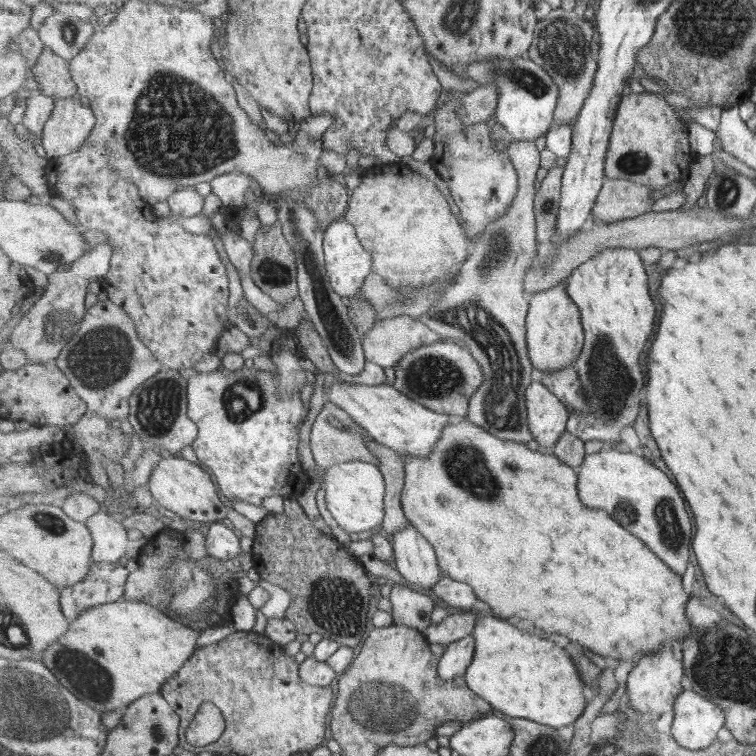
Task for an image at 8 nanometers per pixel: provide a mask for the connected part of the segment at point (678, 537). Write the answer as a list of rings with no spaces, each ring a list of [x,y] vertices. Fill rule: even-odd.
[[[605,447],[597,453],[588,454],[577,472],[578,494],[585,506],[607,511],[620,526],[646,542],[667,566],[673,568],[675,574],[681,577],[685,574],[687,564],[691,562],[693,522],[685,510],[685,498],[663,470],[631,451],[619,452]],[[663,500],[681,500],[683,518],[657,518],[655,512]]]

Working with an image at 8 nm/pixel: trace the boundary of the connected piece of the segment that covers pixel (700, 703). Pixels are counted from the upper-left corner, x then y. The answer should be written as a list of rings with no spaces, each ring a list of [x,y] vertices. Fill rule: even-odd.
[[[694,689],[679,694],[673,711],[671,734],[681,747],[693,752],[717,744],[720,730],[726,726],[723,707]]]

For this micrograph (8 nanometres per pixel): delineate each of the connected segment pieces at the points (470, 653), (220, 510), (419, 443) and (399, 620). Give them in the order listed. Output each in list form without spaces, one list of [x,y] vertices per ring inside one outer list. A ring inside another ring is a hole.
[[[473,634],[448,645],[439,661],[439,676],[447,682],[464,676],[473,662],[476,646]]]
[[[167,455],[165,459],[161,459],[147,485],[157,504],[193,522],[220,522],[227,518],[232,509],[221,502],[223,497],[211,474],[201,465],[197,466],[179,455]]]
[[[337,383],[325,387],[323,398],[345,410],[359,423],[372,438],[403,455],[419,455],[427,457],[437,441],[443,435],[445,425],[453,419],[447,414],[439,414],[423,403],[409,398],[394,385],[380,384],[369,386],[363,384]]]
[[[401,584],[392,585],[390,602],[395,625],[405,625],[422,633],[434,624],[433,598]]]

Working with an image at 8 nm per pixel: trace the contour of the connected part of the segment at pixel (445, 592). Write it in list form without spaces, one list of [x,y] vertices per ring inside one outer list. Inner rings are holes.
[[[444,573],[441,574],[441,580],[433,586],[431,593],[442,601],[442,605],[450,605],[461,611],[469,611],[478,599],[472,586]]]

